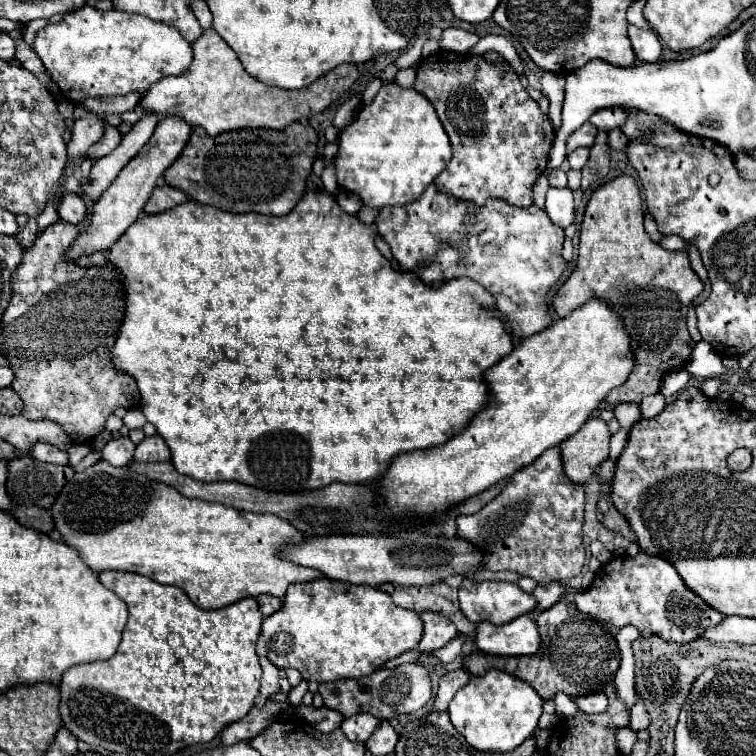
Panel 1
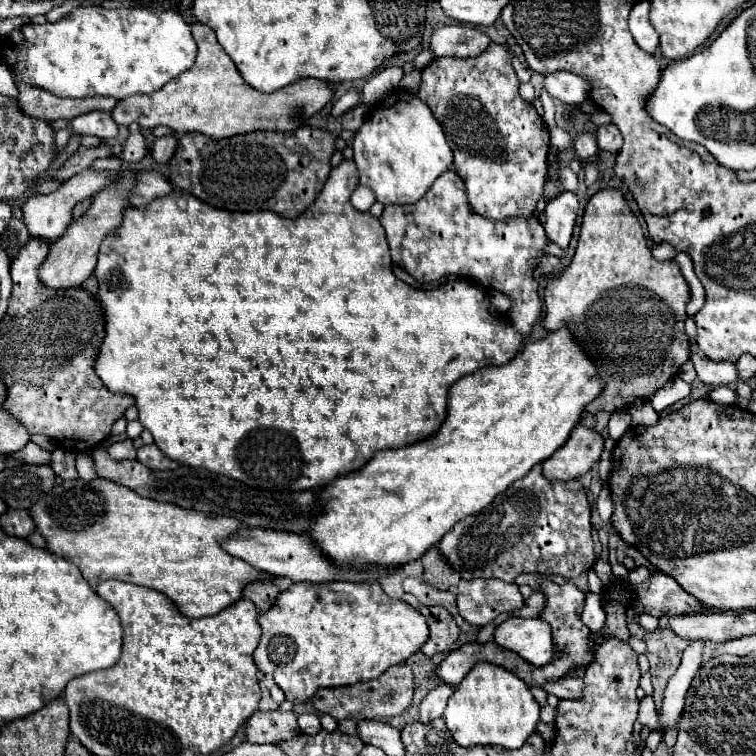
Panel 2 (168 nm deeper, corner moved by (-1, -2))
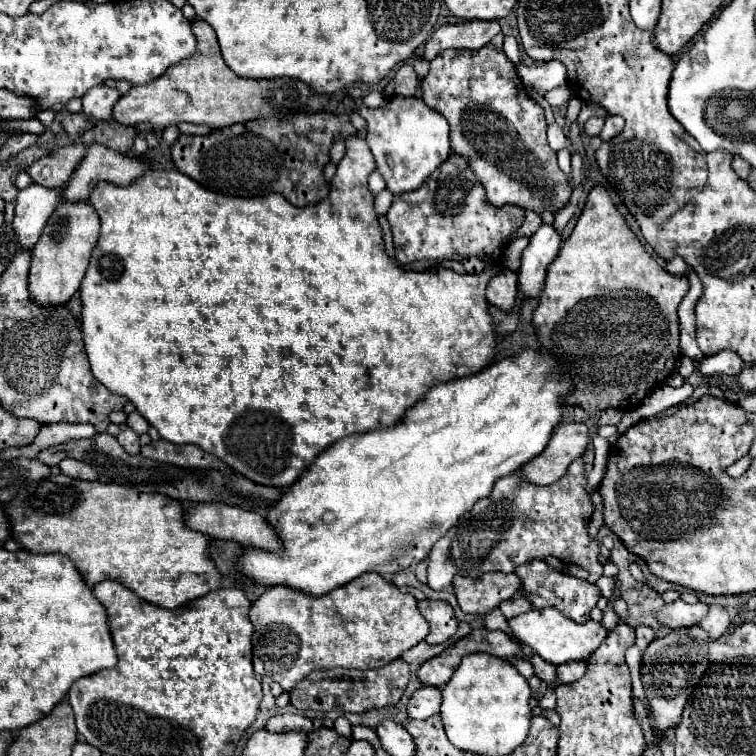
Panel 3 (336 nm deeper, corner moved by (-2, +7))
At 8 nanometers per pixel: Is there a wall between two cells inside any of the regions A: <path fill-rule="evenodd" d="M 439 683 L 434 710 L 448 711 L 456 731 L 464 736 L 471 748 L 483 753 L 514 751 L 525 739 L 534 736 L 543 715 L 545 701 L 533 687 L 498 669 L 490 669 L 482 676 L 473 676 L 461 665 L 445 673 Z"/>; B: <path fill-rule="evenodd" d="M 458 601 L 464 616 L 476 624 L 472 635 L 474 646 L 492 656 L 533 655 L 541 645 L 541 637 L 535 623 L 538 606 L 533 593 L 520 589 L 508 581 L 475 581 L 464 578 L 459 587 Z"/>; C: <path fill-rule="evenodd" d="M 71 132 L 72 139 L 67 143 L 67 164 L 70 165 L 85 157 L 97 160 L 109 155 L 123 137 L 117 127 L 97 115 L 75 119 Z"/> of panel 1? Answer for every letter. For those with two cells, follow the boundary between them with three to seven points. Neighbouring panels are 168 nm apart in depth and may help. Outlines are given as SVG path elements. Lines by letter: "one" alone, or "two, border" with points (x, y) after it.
A: two, border (473, 676), (453, 695), (448, 703), (448, 710)
B: two, border (533, 615), (524, 614), (517, 619), (503, 624), (492, 624), (486, 620), (476, 624)
C: two, border (105, 122), (103, 124), (103, 135), (85, 153), (85, 156)

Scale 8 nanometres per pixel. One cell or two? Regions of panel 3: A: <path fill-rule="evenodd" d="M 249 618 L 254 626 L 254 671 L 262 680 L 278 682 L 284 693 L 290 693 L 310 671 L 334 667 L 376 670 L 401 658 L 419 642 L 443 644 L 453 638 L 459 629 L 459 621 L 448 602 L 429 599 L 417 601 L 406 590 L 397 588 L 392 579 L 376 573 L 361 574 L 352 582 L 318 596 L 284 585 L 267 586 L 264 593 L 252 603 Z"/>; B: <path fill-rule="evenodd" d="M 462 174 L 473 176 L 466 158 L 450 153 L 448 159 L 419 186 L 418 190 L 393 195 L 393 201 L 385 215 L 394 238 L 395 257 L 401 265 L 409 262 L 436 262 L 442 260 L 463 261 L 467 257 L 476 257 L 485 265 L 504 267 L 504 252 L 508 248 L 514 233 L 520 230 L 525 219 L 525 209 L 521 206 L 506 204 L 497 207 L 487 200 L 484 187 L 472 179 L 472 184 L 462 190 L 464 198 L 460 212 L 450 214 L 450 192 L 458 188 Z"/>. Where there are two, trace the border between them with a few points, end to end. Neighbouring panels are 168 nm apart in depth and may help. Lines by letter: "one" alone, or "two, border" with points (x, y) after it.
A: two, border (417, 601), (417, 608), (428, 626), (425, 640)
B: one

